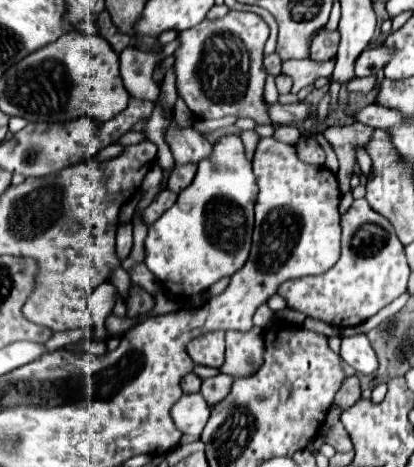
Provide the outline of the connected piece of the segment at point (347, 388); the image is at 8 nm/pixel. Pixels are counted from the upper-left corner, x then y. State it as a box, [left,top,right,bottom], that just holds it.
[335,375,361,409]

